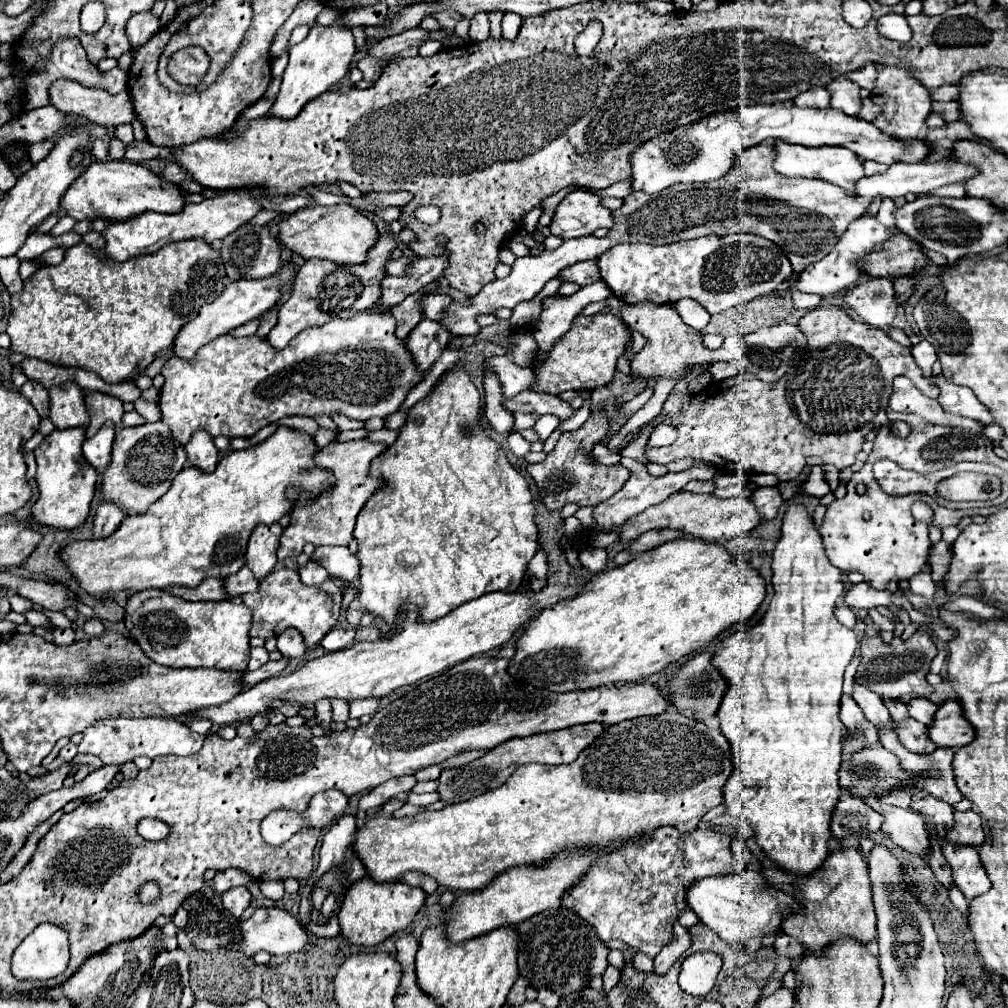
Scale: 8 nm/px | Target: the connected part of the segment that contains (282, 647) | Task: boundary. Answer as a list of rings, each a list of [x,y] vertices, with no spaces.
[[[287,628],[277,636],[277,650],[287,658],[301,658],[307,652],[307,646],[297,628]]]

